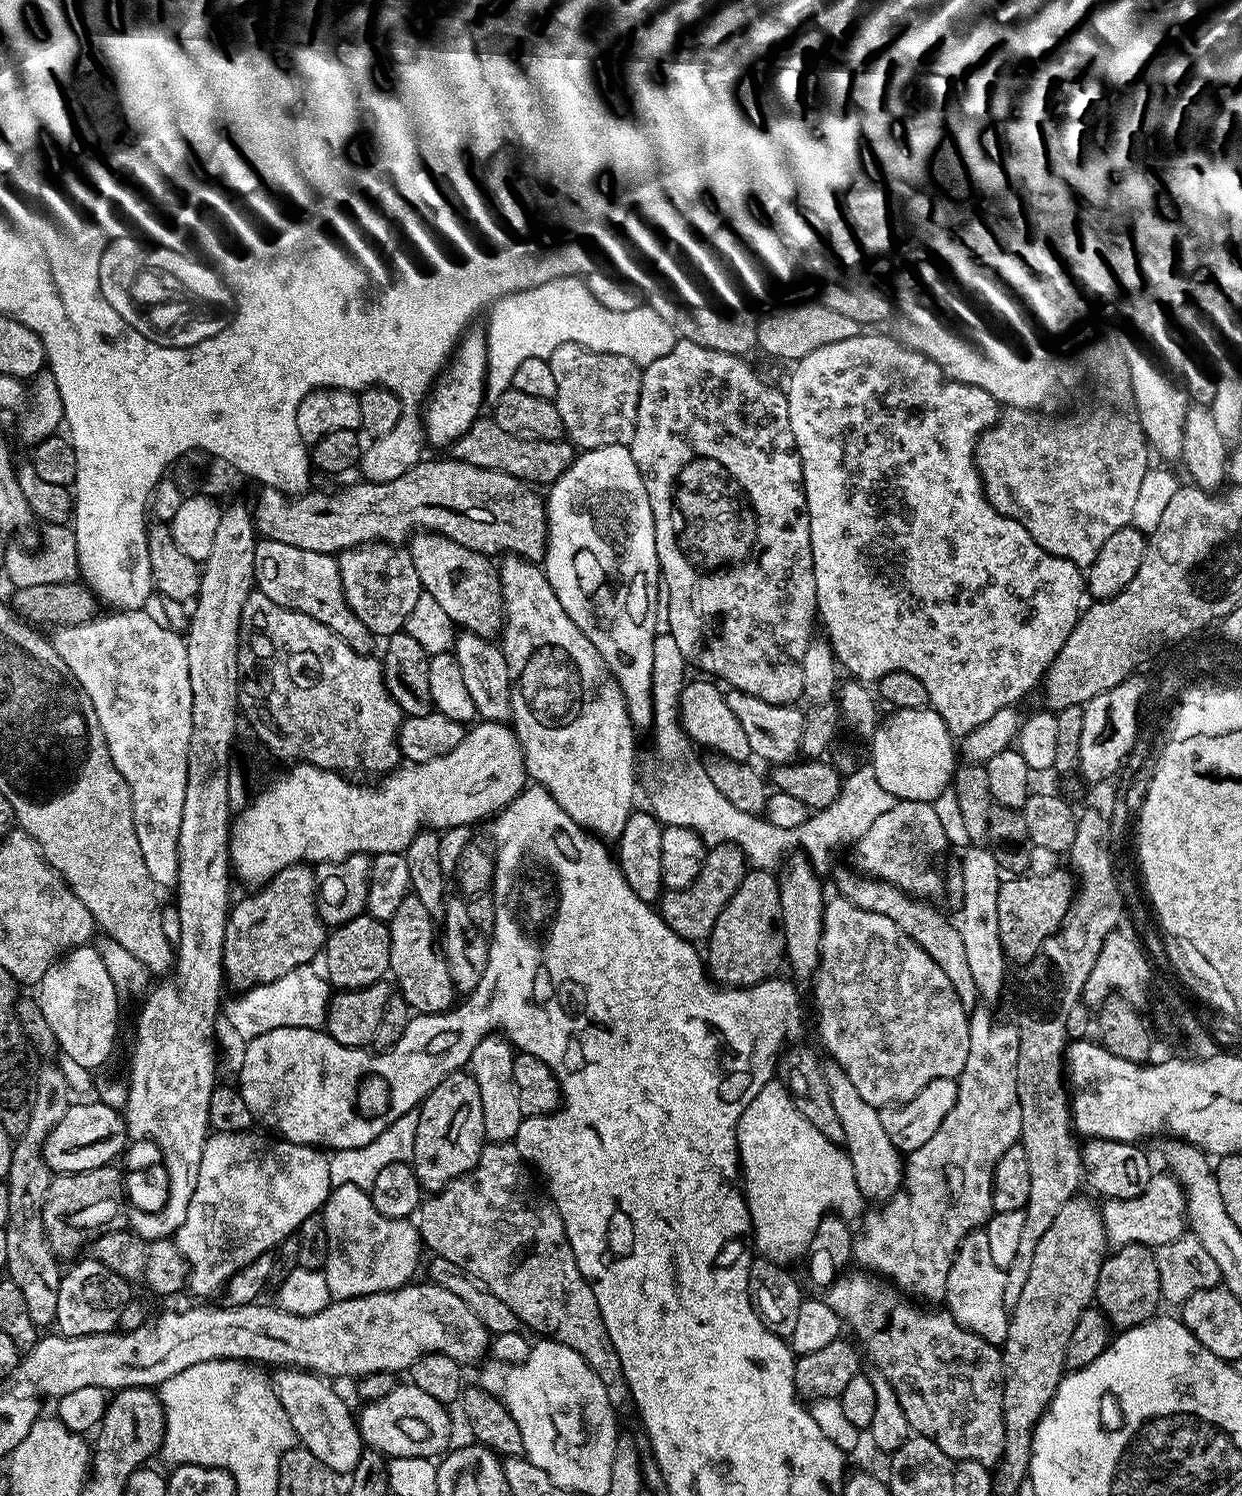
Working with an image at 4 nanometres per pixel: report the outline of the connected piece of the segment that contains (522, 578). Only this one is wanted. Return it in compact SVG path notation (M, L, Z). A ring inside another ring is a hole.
M505 555L499 561L498 571L500 573L500 593L504 599L502 649L506 666L509 667L509 694L512 700L510 720L514 725L516 737L520 739L520 748L524 751L524 765L528 771L528 779L535 782L539 787L547 788L554 798L554 802L558 802L560 809L574 823L591 830L597 837L603 838L605 841L619 841L622 830L634 811L632 799L636 796L636 735L638 735L632 719L628 716L622 690L618 686L614 674L606 666L602 654L594 646L594 642L590 642L590 638L586 638L586 634L582 634L582 630L578 630L578 626L574 626L574 618L570 618L570 614L566 614L566 610L562 610L562 602L558 602L558 598L546 578L544 569L539 563L532 563L520 556Z

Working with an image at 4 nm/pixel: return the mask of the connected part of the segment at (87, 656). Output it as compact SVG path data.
M129 610L127 612L113 611L99 618L93 618L87 624L78 626L59 627L51 633L50 639L54 650L66 662L72 671L72 677L83 695L90 698L94 706L94 714L98 714L98 726L102 726L102 734L106 738L106 746L110 750L110 758L122 774L126 786L130 786L130 798L134 806L134 830L138 834L138 846L142 850L142 858L146 862L146 870L150 870L150 878L157 889L175 889L178 878L178 830L182 830L182 802L186 802L186 770L188 769L188 751L190 750L190 710L192 709L192 695L190 694L190 666L186 662L186 640L179 631L173 631L164 622L155 620L148 610Z

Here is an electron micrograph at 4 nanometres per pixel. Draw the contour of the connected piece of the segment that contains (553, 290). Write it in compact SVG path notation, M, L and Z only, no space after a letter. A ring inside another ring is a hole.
M563 276L530 290L501 296L491 305L487 316L488 377L484 379L484 399L492 406L500 401L506 389L512 387L514 370L518 370L518 366L526 362L526 358L547 358L563 344L580 344L595 352L618 354L622 358L630 358L630 362L647 366L658 362L658 358L666 358L666 354L670 354L678 339L673 321L667 320L658 309L641 306L634 310L606 310L606 306L602 306L602 302L594 298L587 283L578 276Z

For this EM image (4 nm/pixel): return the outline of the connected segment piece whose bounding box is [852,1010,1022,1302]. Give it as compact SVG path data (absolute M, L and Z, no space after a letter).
M973 1011L968 1021L966 1066L962 1066L960 1071L958 1077L958 1098L954 1102L950 1114L946 1114L946 1118L942 1118L942 1126L938 1126L934 1138L930 1138L930 1142L918 1146L918 1150L907 1153L906 1159L902 1164L902 1187L881 1207L884 1208L881 1212L872 1212L868 1217L866 1217L867 1215L863 1217L863 1220L865 1219L864 1225L861 1226L860 1232L858 1228L858 1235L852 1242L852 1254L855 1263L861 1264L857 1264L861 1269L867 1270L880 1278L887 1278L897 1289L903 1290L905 1293L907 1293L906 1291L913 1292L916 1296L925 1296L928 1300L938 1300L938 1302L944 1300L946 1278L950 1274L952 1259L956 1257L958 1246L966 1238L966 1234L977 1231L993 1213L992 1175L994 1174L994 1166L998 1162L998 1158L1002 1158L1002 1154L1006 1154L1006 1150L1010 1150L1010 1146L1018 1143L1020 1131L1022 1130L1022 1106L1018 1102L1018 1082L1016 1081L1018 1050L1022 1047L1020 1032L1011 1023L995 1024L990 1013L980 1011Z

